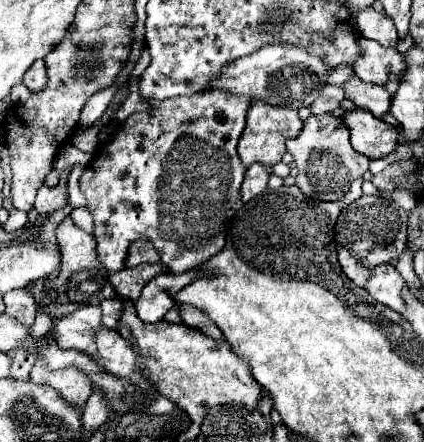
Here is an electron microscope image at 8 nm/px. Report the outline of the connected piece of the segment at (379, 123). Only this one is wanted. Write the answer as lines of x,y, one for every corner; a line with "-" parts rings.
347,110
341,116
341,122
349,128
353,148
371,160
385,158
397,148
397,130
367,110

